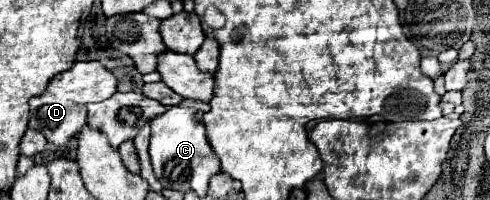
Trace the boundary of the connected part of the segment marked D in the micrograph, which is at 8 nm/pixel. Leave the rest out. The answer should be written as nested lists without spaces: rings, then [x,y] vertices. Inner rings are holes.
[[[75,62],[71,70],[65,70],[57,74],[49,82],[49,90],[45,90],[43,96],[37,96],[31,100],[31,120],[29,128],[39,130],[45,134],[45,138],[55,146],[65,146],[73,136],[81,132],[85,126],[85,104],[89,102],[101,102],[117,92],[119,80],[113,72],[109,72],[101,62]],[[77,110],[81,114],[77,114]]]

